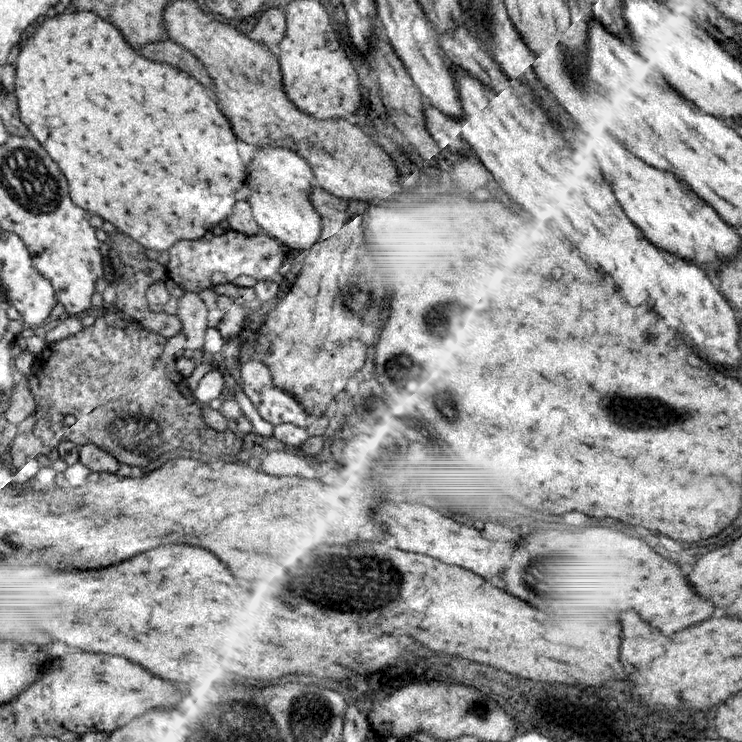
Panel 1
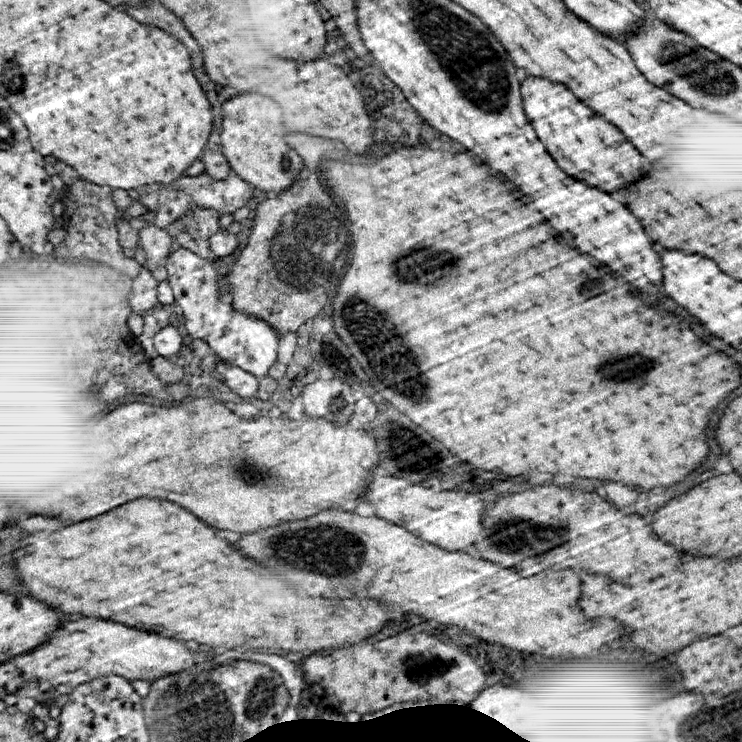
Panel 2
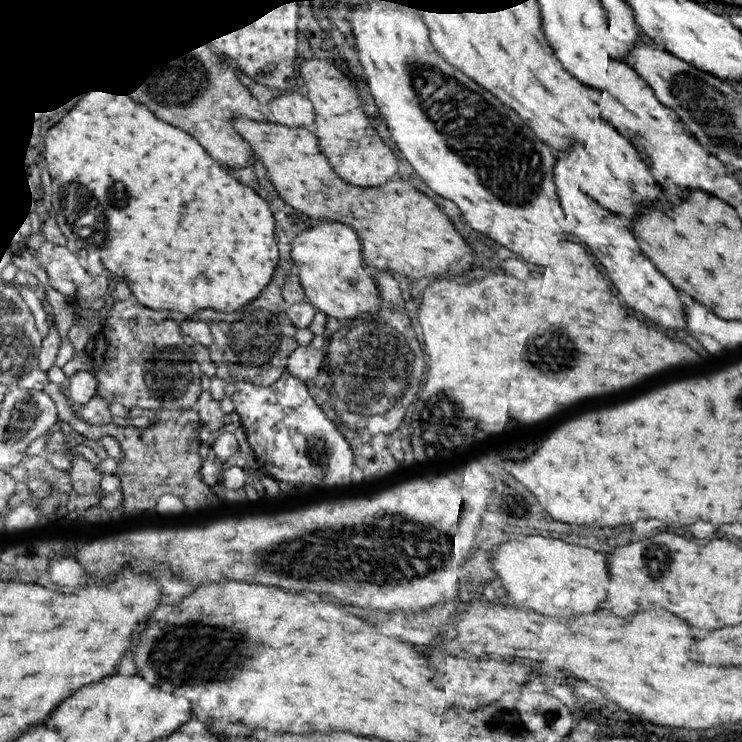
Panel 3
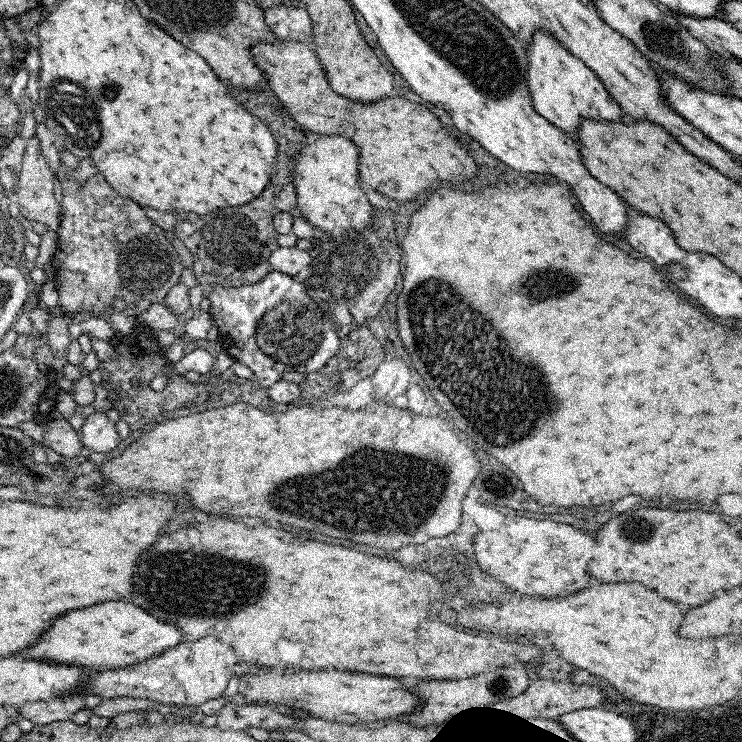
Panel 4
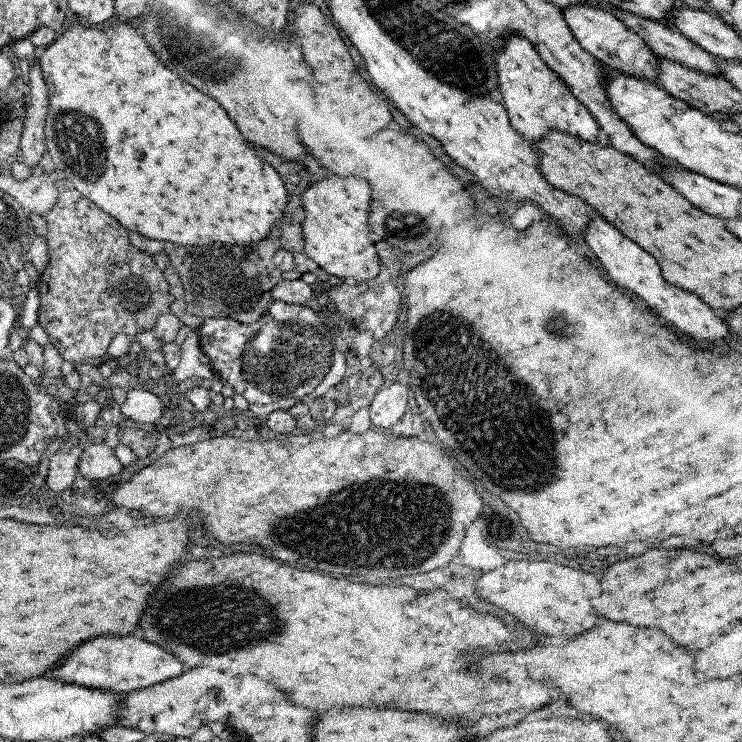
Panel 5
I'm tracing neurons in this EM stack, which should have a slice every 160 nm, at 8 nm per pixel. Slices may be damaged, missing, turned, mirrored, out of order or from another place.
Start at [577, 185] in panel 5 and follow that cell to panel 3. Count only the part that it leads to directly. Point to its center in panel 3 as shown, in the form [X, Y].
[704, 250]

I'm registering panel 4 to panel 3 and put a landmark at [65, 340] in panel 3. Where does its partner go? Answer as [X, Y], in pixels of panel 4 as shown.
[48, 226]

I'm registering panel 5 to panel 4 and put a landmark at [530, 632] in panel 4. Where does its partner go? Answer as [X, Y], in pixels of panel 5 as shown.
[519, 672]

